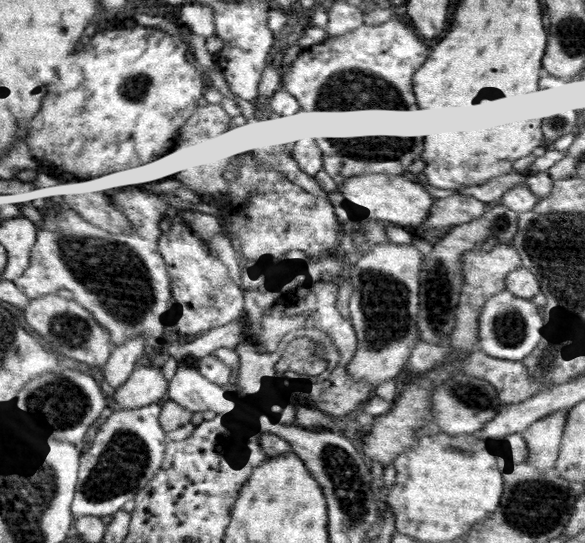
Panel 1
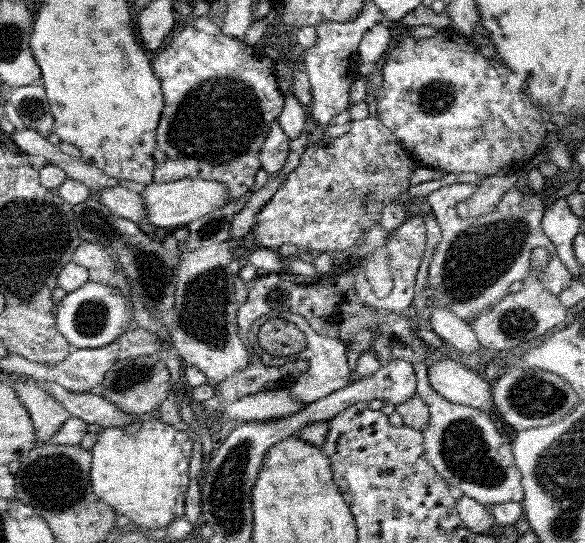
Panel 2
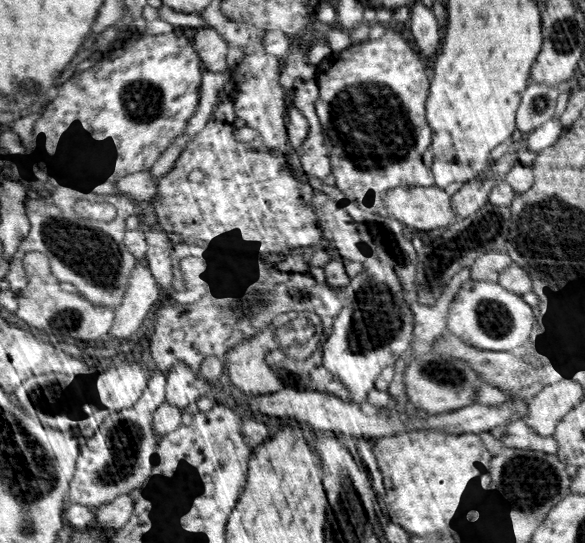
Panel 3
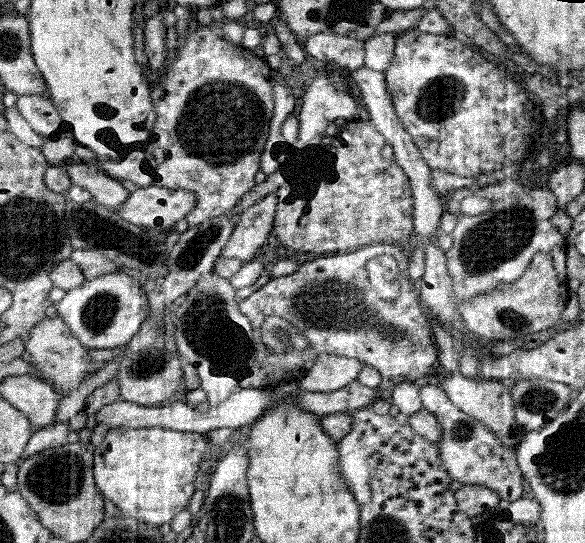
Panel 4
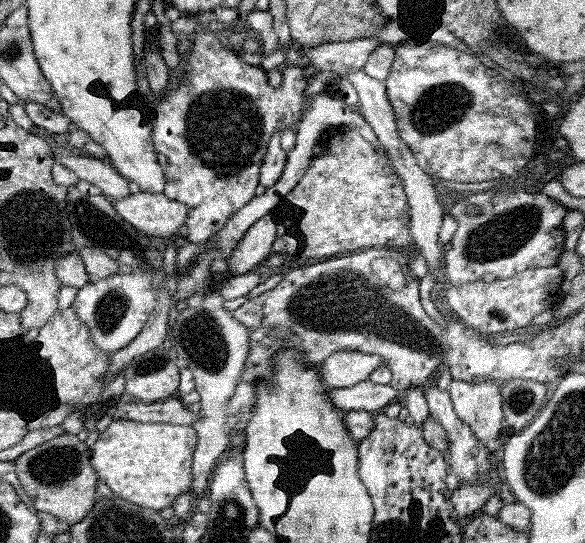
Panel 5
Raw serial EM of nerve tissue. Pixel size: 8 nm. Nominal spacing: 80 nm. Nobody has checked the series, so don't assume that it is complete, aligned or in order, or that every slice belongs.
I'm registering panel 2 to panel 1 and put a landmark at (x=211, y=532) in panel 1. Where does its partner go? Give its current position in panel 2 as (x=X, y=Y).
(x=366, y=527)

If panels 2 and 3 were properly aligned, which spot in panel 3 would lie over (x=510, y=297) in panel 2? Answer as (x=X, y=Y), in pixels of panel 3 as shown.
(x=69, y=297)

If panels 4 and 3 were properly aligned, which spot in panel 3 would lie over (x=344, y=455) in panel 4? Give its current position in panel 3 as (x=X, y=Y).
(x=237, y=461)

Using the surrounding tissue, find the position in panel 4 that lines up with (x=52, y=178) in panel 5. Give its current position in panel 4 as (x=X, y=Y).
(x=45, y=188)

